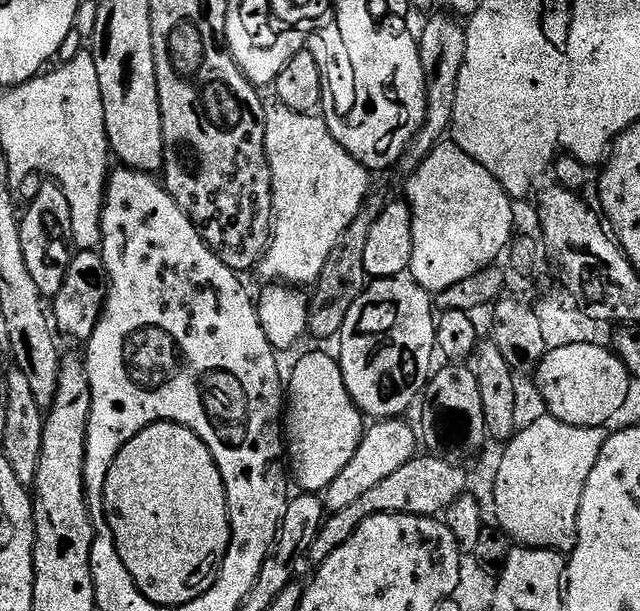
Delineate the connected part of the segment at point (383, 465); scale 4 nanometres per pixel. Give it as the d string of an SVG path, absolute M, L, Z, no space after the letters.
M384 418L370 424L356 449L355 455L347 463L335 480L323 493L325 508L329 513L338 513L350 503L355 503L366 491L371 491L377 483L383 482L394 471L399 471L404 463L416 456L419 449L419 435L416 428L404 418Z

